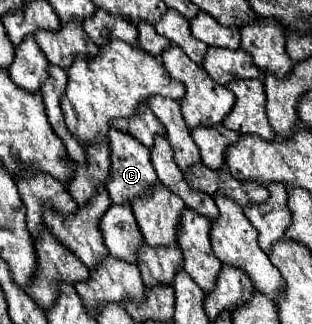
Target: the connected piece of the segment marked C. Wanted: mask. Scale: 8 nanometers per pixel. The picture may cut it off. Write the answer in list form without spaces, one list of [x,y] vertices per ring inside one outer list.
[[[111,128],[111,182],[107,192],[115,204],[131,202],[137,196],[145,196],[157,182],[157,174],[151,164],[151,154],[145,146],[139,146],[135,138],[127,138],[121,130]]]

